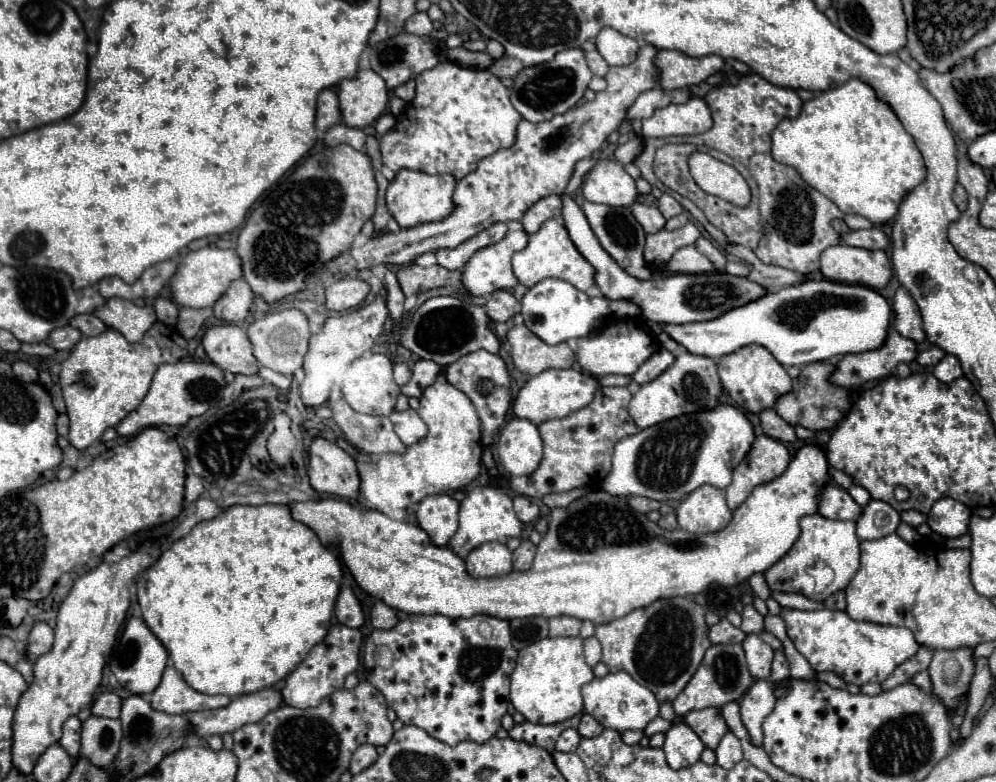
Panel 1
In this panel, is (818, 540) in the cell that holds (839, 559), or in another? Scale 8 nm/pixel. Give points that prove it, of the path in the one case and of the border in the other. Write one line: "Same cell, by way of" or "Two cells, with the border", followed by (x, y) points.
Same cell, by way of (824, 551)

